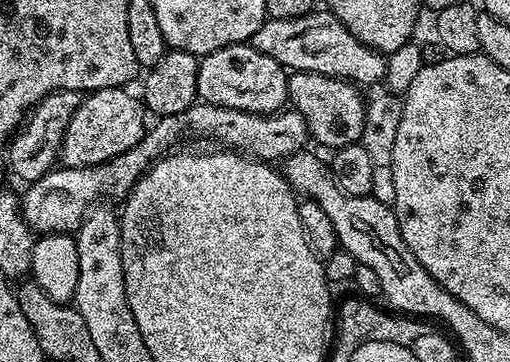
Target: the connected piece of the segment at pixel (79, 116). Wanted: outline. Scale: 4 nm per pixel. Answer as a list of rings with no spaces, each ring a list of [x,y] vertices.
[[[100,88],[96,92],[87,93],[81,99],[78,110],[74,110],[74,118],[70,118],[70,126],[66,126],[66,134],[60,147],[59,163],[65,168],[89,168],[126,154],[126,150],[142,142],[146,131],[144,116],[146,117],[146,109],[141,97],[131,96],[124,88]]]

